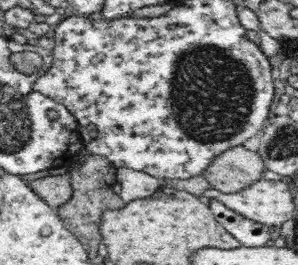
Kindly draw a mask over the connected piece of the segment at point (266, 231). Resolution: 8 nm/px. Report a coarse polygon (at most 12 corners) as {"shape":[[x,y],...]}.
{"shape":[[210,200],[215,220],[241,246],[270,244],[270,227]]}

